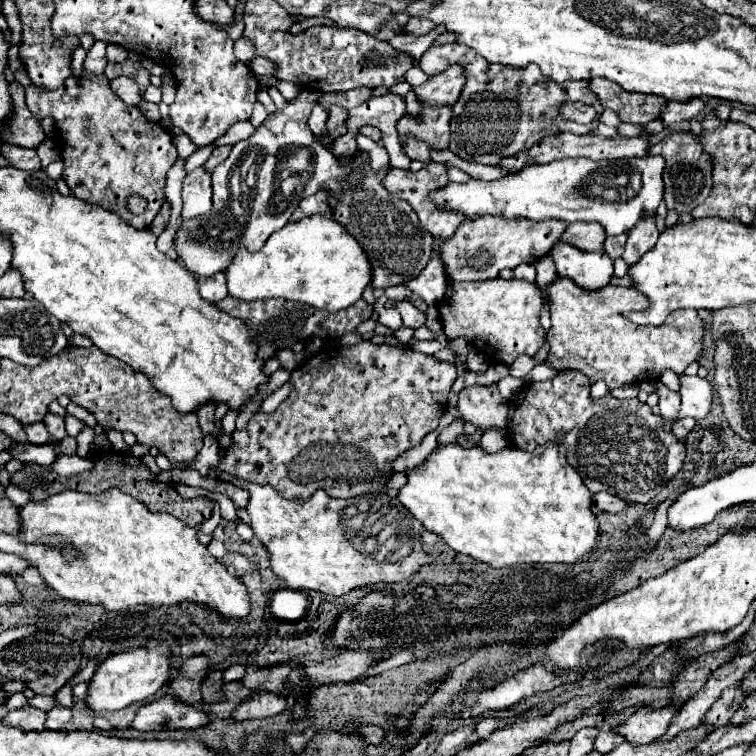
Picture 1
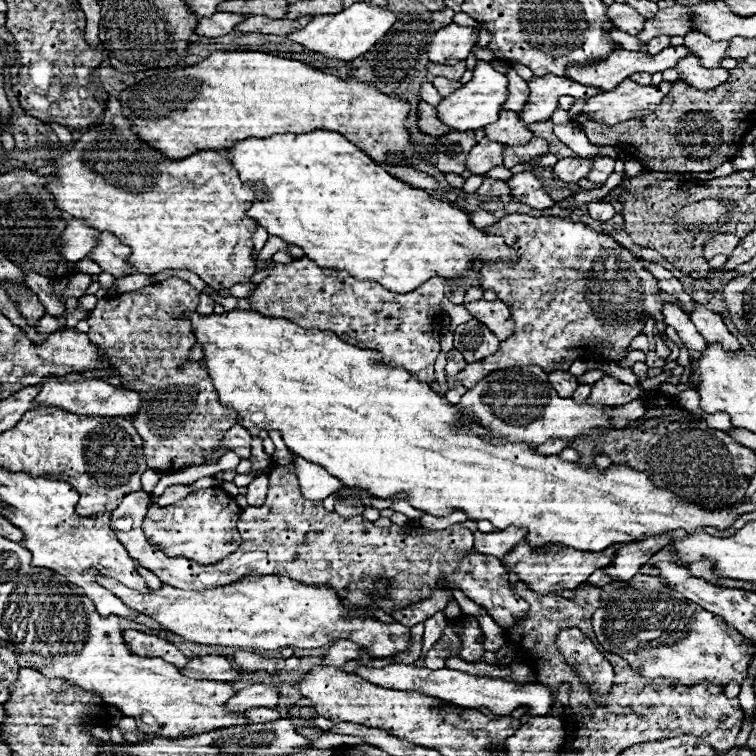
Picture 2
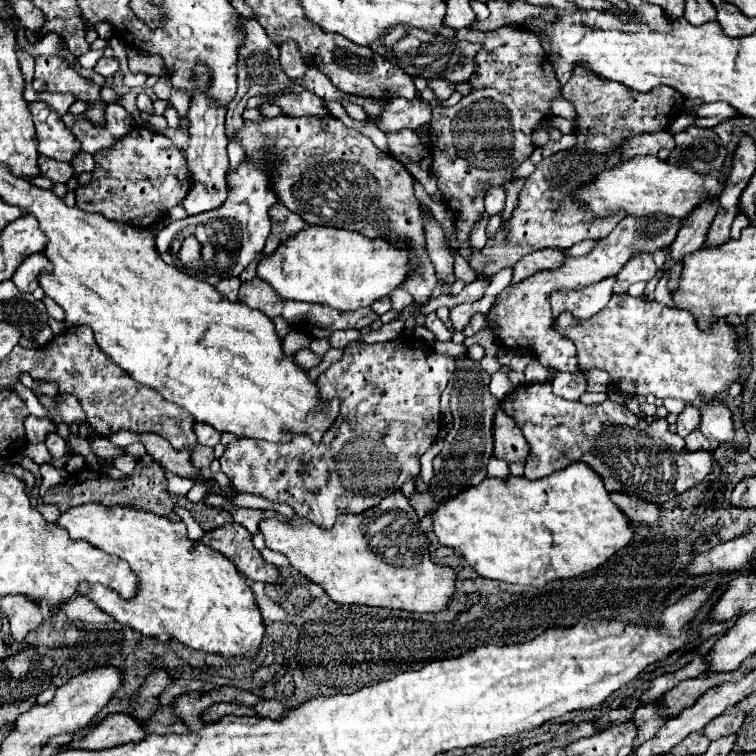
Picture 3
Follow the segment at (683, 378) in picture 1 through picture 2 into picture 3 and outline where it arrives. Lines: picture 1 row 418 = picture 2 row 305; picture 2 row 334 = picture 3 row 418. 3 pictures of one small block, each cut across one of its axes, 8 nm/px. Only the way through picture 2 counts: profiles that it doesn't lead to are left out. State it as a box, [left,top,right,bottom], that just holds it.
[700,402,736,444]

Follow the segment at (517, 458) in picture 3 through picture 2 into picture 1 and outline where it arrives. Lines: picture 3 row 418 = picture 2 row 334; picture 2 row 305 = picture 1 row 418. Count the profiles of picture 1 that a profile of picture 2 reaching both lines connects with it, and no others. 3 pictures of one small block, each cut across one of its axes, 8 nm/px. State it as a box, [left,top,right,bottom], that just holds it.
[456,386,508,428]

